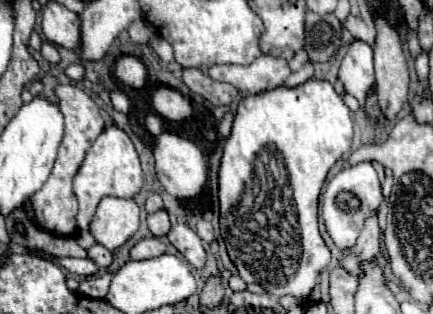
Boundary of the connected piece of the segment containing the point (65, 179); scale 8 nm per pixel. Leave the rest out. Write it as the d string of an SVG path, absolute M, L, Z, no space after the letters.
M56 86L54 88L56 96L58 96L58 108L64 116L64 138L60 142L58 148L58 156L54 162L54 168L46 180L46 184L30 198L32 208L34 208L34 216L36 222L40 224L42 230L56 234L56 236L72 236L76 234L78 226L76 226L76 214L78 214L78 202L72 190L72 180L88 152L88 148L94 144L94 140L98 138L98 134L104 130L104 118L100 116L100 108L96 106L96 102L78 86Z

